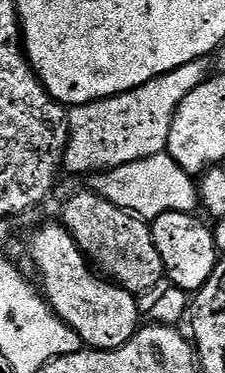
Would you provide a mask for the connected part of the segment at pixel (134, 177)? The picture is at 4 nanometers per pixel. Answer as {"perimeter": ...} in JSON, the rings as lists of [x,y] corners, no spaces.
{"perimeter":[[[166,151],[137,163],[127,163],[125,167],[94,174],[90,181],[90,188],[95,193],[142,219],[154,219],[166,213],[195,213],[200,204],[199,190],[192,174],[186,173]]]}

